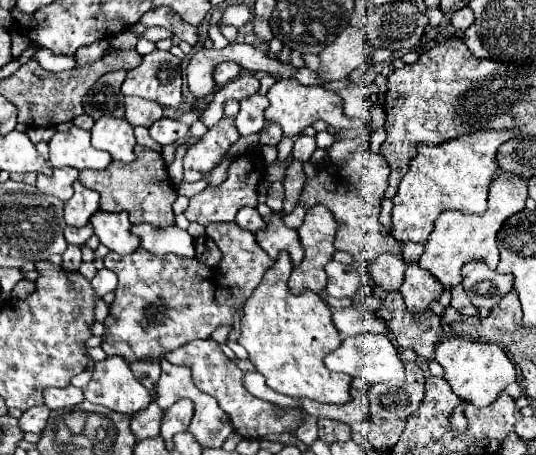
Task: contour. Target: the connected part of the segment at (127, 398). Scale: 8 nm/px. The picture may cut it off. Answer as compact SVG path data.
M108 357L94 365L94 375L84 389L84 397L90 403L106 405L130 417L150 405L150 393L138 383L122 357Z

